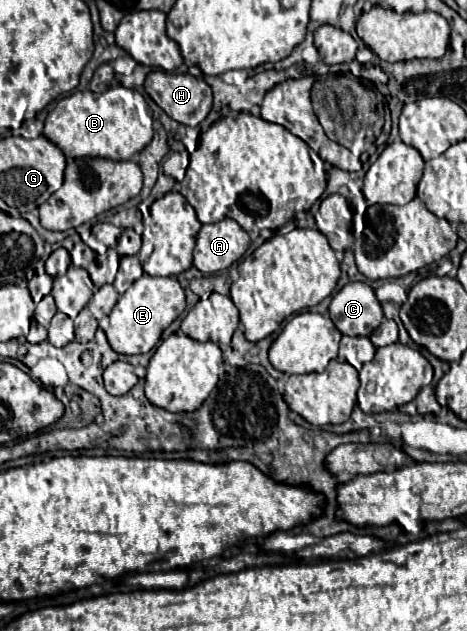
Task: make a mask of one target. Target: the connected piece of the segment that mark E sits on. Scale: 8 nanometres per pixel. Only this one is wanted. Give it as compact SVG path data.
M143 275L137 279L115 303L113 311L109 313L109 329L107 341L113 347L113 351L121 355L139 355L151 351L157 341L161 339L161 333L185 311L185 293L175 277L151 277Z

